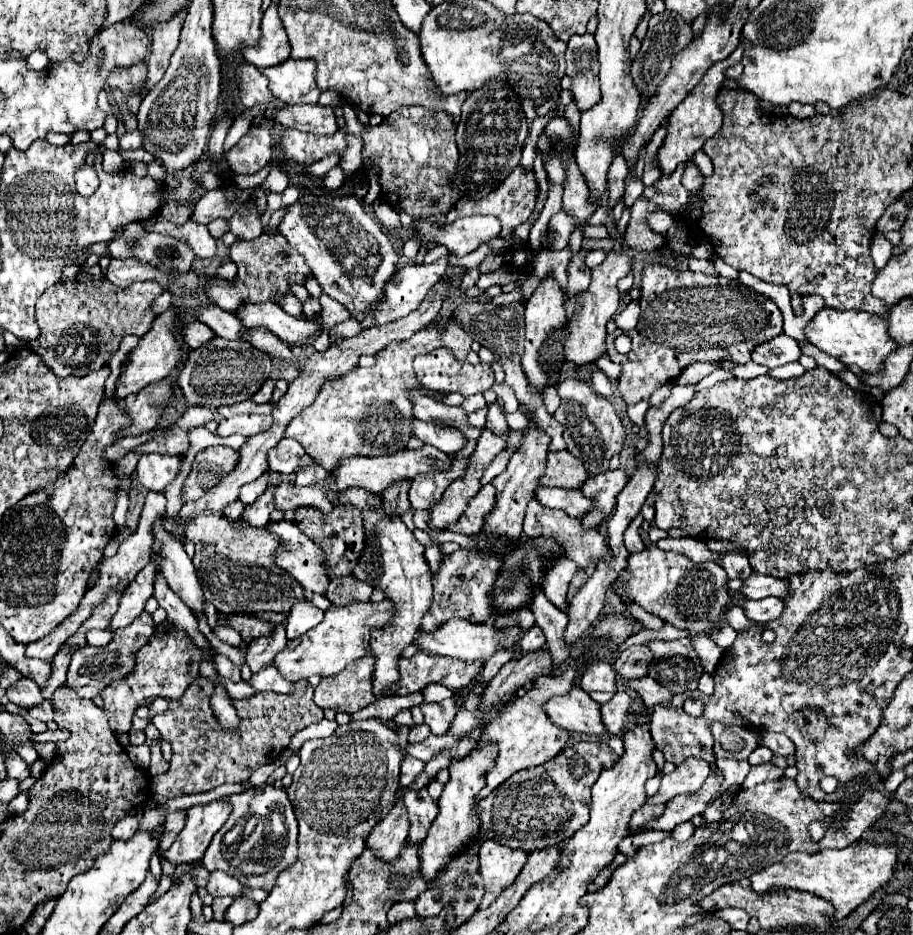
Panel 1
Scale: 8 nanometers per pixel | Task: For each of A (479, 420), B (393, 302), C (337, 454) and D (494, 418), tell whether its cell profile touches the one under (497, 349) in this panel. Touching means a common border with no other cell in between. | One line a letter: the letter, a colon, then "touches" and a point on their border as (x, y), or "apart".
A: apart
B: apart
C: touches (463, 327)
D: apart

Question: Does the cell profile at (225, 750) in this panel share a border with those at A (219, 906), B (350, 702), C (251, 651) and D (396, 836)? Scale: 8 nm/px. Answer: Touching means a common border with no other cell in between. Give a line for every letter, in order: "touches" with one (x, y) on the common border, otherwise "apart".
A: apart
B: touches (315, 702)
C: apart
D: apart

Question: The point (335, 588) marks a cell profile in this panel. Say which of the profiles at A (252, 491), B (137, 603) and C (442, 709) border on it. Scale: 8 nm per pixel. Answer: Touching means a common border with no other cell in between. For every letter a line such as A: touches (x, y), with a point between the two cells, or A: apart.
A: apart
B: apart
C: apart

